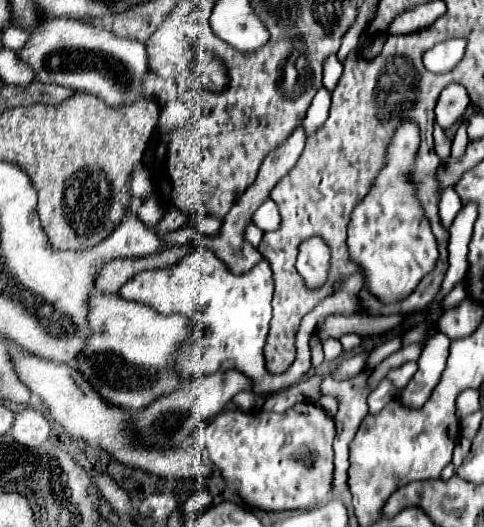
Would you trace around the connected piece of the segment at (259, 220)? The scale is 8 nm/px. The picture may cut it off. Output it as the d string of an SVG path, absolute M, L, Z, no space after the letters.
M272 199L258 209L258 213L254 215L254 225L262 231L276 231L280 227L280 213Z

